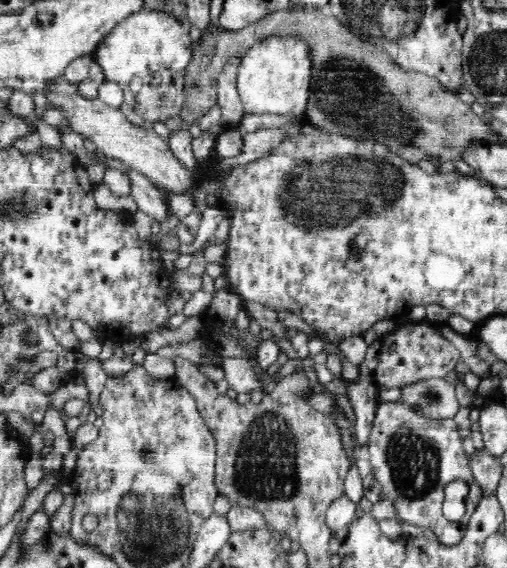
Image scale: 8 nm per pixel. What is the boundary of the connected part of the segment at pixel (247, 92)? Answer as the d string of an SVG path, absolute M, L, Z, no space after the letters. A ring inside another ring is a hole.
M268 38L239 60L236 88L247 113L303 117L308 104L311 62L304 43L294 38Z

